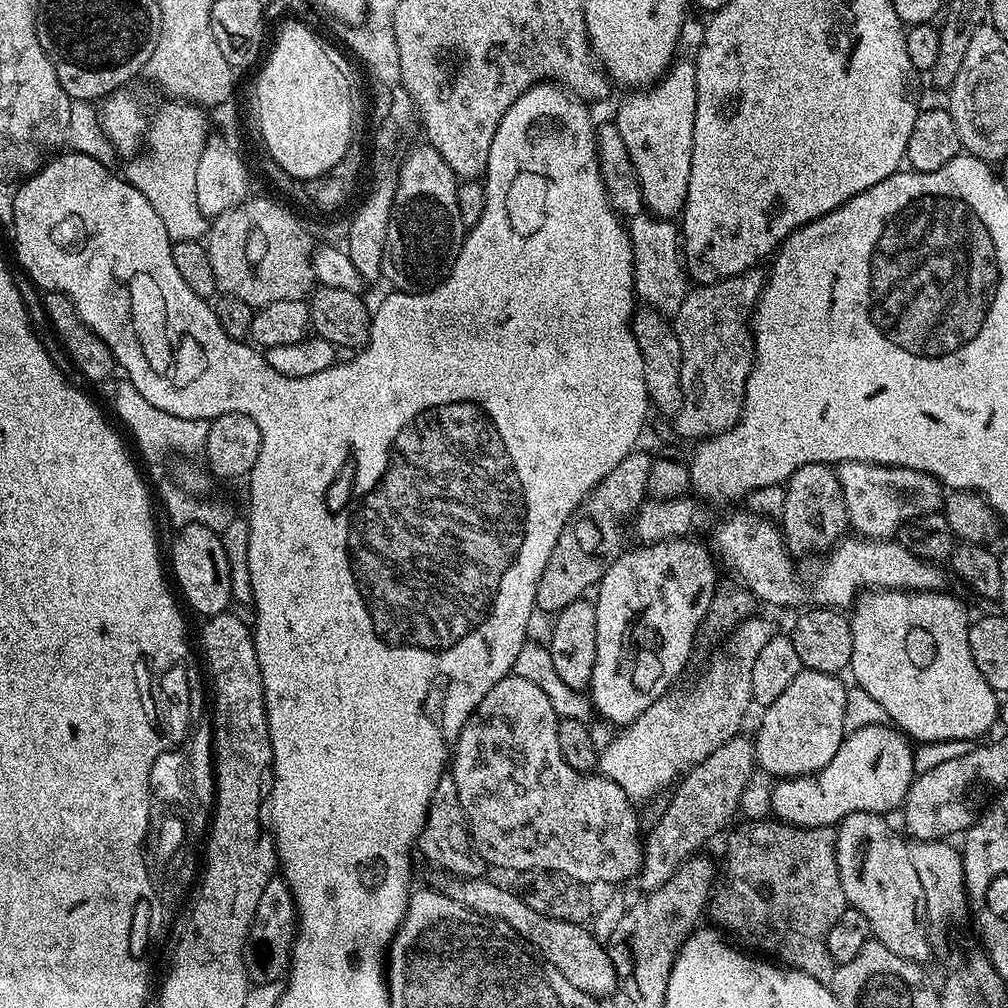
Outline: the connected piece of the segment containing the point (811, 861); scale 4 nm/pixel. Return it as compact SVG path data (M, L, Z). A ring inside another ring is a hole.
M771 819L748 820L745 824L737 823L731 829L733 832L728 840L728 857L724 860L724 868L722 864L722 883L711 897L710 916L712 912L717 920L715 923L725 924L720 926L729 933L744 932L739 940L741 945L749 944L744 946L757 948L752 950L779 962L785 968L810 974L810 978L831 985L838 966L834 958L830 958L830 950L826 950L826 938L830 938L834 922L838 922L838 918L842 918L849 908L846 894L842 892L842 878L838 876L836 828L800 828L796 824Z

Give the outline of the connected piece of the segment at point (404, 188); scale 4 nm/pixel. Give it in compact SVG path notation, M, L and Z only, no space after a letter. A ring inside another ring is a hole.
M423 147L414 149L396 172L390 230L382 254L382 276L398 292L428 292L444 283L466 235L456 197L458 178L438 150Z

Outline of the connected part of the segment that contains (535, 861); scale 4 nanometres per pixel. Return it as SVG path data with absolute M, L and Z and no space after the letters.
M509 674L506 678L502 678L502 682L498 682L498 686L494 686L494 690L490 690L490 694L486 694L486 698L482 698L482 702L478 702L478 706L470 714L470 718L462 726L460 736L456 739L456 747L452 750L450 757L450 775L454 778L454 786L458 786L458 798L462 802L462 810L464 817L468 820L468 835L472 838L472 846L476 849L476 853L484 859L485 865L496 868L513 868L516 874L521 872L533 872L535 868L538 870L546 870L547 872L557 872L558 874L566 874L570 878L579 880L581 884L595 886L595 884L620 884L623 880L628 880L637 875L640 871L640 864L644 861L644 845L642 843L642 831L640 832L640 820L636 817L637 805L622 790L622 786L618 786L618 782L612 782L599 774L592 772L579 772L574 770L574 766L570 766L570 762L566 762L566 758L562 758L562 750L558 750L558 717L554 714L554 706L550 706L550 698L546 698L546 694L542 694L539 686L534 686L534 682L526 682L526 678L518 678L515 674Z

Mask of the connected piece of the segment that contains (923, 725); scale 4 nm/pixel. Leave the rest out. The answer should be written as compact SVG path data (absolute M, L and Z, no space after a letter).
M868 590L855 601L850 612L854 638L850 673L856 679L853 680L855 687L866 690L866 694L886 710L888 720L920 744L933 744L939 740L971 741L972 736L984 738L988 728L998 724L998 693L980 679L978 666L972 664L964 612L956 608L954 601L948 600L946 593L944 590Z

